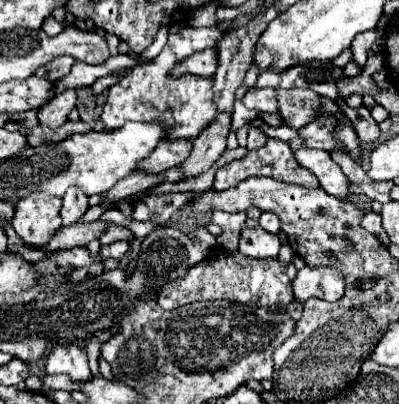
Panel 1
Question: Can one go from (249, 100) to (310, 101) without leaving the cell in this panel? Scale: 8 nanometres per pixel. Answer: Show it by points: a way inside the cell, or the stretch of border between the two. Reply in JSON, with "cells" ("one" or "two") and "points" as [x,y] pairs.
{"cells":"two","points":[[276,89],[279,104],[278,113]]}

